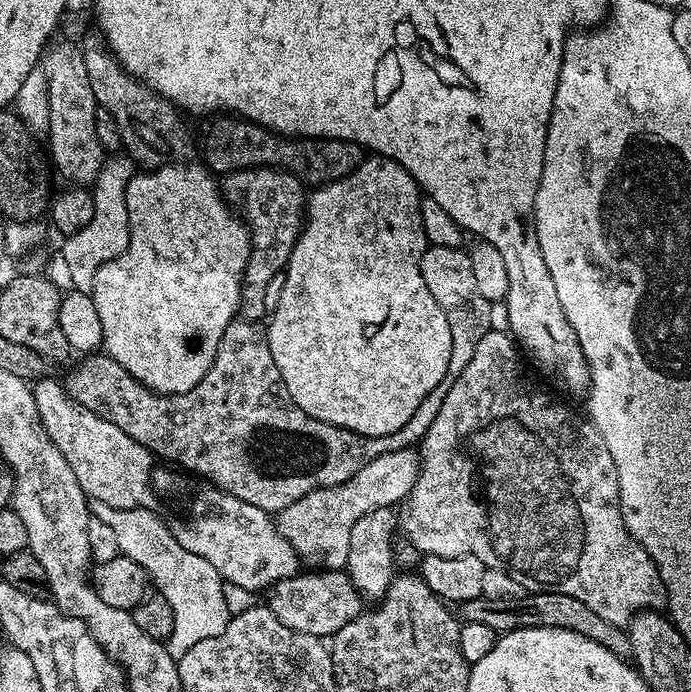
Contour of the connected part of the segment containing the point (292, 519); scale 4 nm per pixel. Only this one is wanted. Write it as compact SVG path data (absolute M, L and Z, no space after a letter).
M415 447L387 452L366 462L354 478L333 488L314 490L286 506L286 510L275 513L276 529L286 542L290 542L305 565L319 566L324 570L343 569L348 563L350 530L354 530L354 522L378 508L399 505L411 492L419 473L420 453Z

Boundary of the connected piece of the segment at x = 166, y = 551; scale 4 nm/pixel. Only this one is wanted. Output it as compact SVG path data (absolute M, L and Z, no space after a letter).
M94 500L90 504L90 512L86 538L93 561L96 564L110 562L110 558L118 555L130 558L142 566L155 591L170 606L172 629L166 647L171 656L179 658L190 650L190 646L202 642L202 638L214 638L226 630L230 611L228 600L224 597L226 585L218 570L214 570L206 558L198 558L198 554L182 550L172 537L171 527L163 524L152 508L115 508Z

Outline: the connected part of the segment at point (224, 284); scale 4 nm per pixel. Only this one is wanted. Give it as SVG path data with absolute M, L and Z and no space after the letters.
M177 162L166 164L163 168L137 171L126 186L126 210L130 218L130 242L118 258L106 262L106 266L98 266L94 274L91 296L94 307L98 310L98 322L102 322L102 348L114 362L118 362L138 382L142 382L152 392L160 392L164 396L173 396L194 390L198 382L210 370L214 358L218 354L218 342L222 342L222 334L226 334L226 326L238 315L240 309L240 291L244 289L244 271L252 253L252 236L243 219L230 207L220 190L217 177L207 167L199 163Z

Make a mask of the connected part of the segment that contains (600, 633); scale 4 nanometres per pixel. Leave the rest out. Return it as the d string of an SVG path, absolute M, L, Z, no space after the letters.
M528 592L520 600L495 600L479 596L476 600L468 600L459 605L458 616L463 623L482 622L482 626L490 626L498 634L513 632L519 628L557 628L558 630L574 630L574 634L582 634L582 638L590 638L590 642L598 642L598 646L606 646L614 654L627 657L630 652L630 638L621 625L606 622L586 602L578 602L578 598L570 598L570 594L557 592Z

